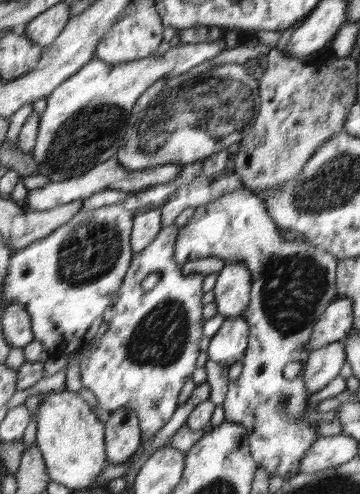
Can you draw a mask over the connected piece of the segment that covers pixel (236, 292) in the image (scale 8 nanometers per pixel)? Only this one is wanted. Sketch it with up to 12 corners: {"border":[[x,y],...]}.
{"border":[[225,262],[217,274],[217,313],[245,318],[252,299],[252,274]]}

